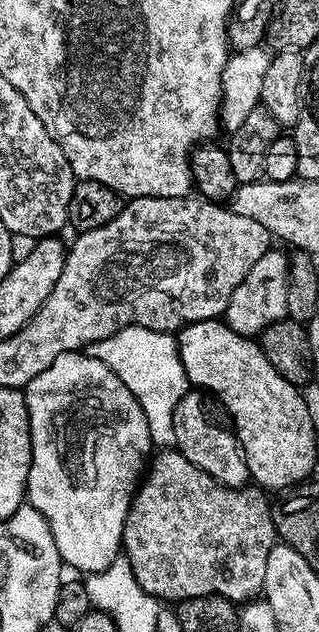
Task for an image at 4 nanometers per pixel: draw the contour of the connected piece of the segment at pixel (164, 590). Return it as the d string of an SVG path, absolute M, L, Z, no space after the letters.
M160 448L150 458L123 528L121 549L133 567L137 583L163 603L178 603L197 596L221 596L234 603L258 598L263 593L269 553L277 543L273 505L267 497L258 487L225 487L201 471L201 467L189 463L178 449Z

